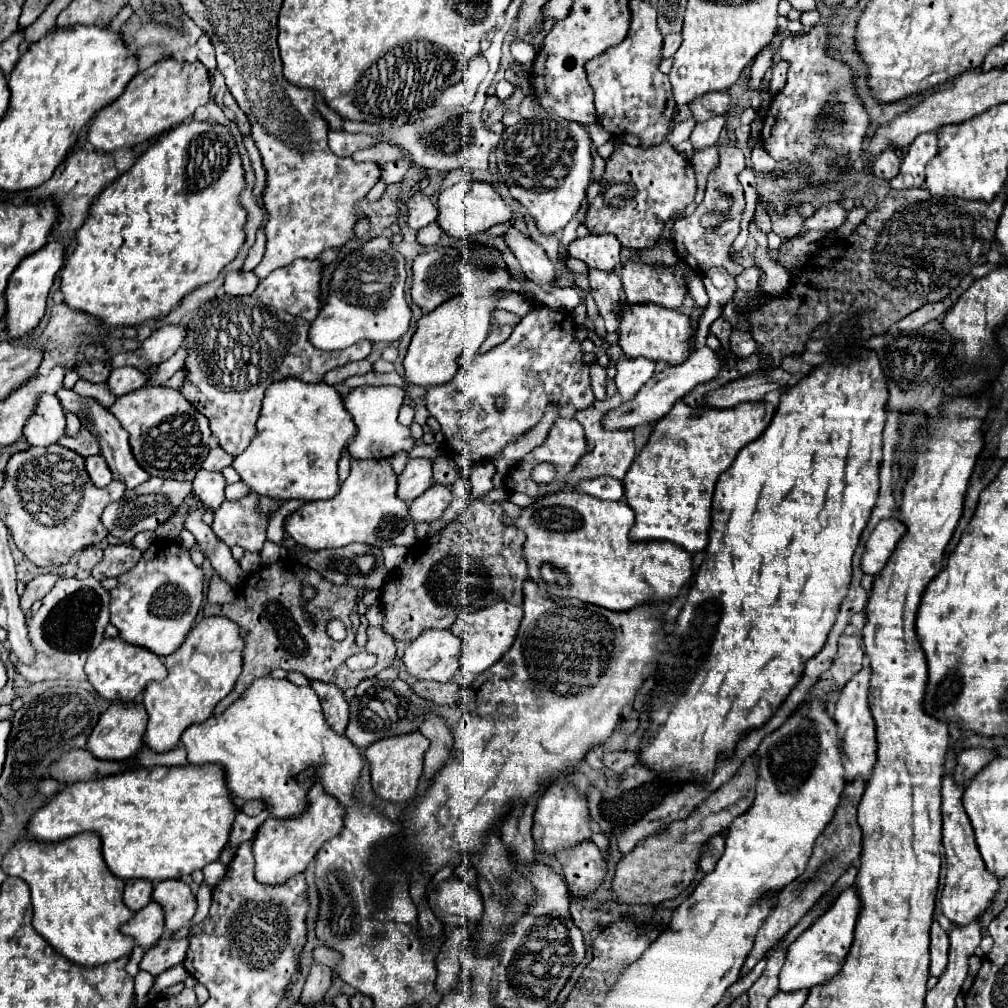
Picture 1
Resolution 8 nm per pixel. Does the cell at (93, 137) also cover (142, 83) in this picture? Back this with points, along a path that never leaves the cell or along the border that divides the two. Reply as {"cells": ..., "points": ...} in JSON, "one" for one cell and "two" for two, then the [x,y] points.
{"cells":"one","points":[[114,109]]}

